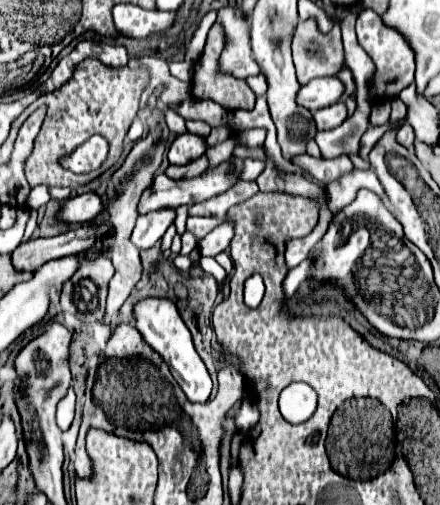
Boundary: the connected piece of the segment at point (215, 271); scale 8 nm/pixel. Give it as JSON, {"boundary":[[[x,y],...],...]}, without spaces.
{"boundary":[[[202,258],[202,260],[200,260],[200,266],[202,266],[202,270],[204,270],[206,274],[212,274],[212,276],[216,278],[218,286],[224,284],[226,272],[224,272],[224,268],[222,268],[218,262],[214,262],[214,258]]]}

